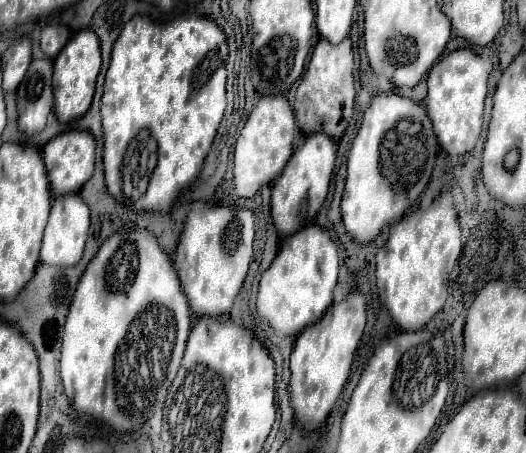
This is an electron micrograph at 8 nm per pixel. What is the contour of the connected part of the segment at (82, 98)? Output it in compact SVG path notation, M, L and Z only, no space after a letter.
M93 30L77 32L55 58L55 68L53 68L55 108L53 110L59 122L77 120L89 110L93 94L95 94L95 82L97 82L99 70L101 70L101 50L99 50L97 34Z

